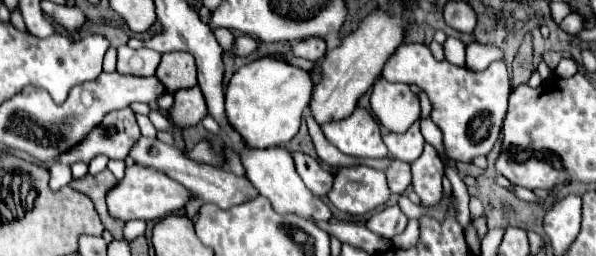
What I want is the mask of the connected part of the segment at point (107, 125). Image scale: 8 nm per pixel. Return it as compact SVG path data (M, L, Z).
M120 109L110 115L72 151L64 153L60 159L68 165L76 161L92 161L96 155L106 155L108 159L126 159L130 149L136 145L140 129L132 109Z

